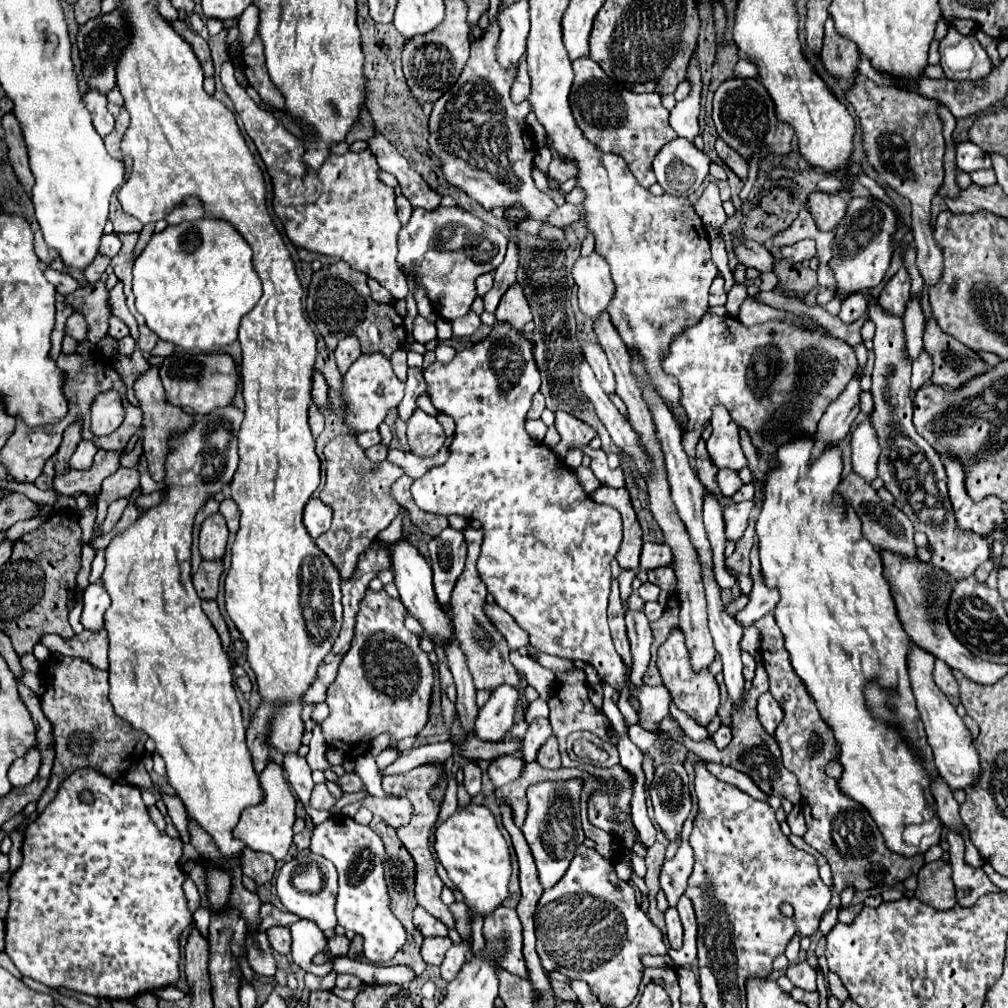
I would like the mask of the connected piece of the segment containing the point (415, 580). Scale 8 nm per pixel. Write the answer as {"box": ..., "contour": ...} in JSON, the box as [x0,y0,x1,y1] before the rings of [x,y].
{"box":[391,538,449,644],"contour":[[[399,538],[393,544],[393,548],[391,548],[391,570],[395,576],[393,582],[401,594],[401,602],[405,604],[409,614],[421,622],[421,626],[425,628],[425,634],[429,634],[435,644],[437,642],[445,644],[445,632],[449,632],[449,624],[445,624],[445,616],[441,616],[441,608],[437,608],[437,598],[433,596],[431,566],[427,564],[427,560],[419,554],[419,550],[407,538]]]}

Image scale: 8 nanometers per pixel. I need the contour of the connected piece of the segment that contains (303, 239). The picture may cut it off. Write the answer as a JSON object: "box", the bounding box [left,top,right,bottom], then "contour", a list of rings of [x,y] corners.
{"box":[221,62,407,298],"contour":[[[231,62],[221,66],[223,90],[231,96],[235,112],[241,116],[247,134],[255,142],[267,172],[273,180],[275,212],[283,220],[285,232],[295,246],[347,260],[353,268],[359,268],[369,278],[379,280],[381,286],[393,292],[395,298],[407,296],[405,274],[397,268],[397,234],[401,222],[397,218],[395,192],[379,178],[379,166],[371,150],[347,152],[343,156],[331,154],[321,170],[311,170],[303,164],[303,142],[287,132],[273,114],[261,110],[235,80],[235,68]]]}

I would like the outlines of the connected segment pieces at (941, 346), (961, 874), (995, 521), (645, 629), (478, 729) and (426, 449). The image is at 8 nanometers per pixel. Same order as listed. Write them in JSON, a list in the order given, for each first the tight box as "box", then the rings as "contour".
[{"box":[923,318,985,386],"contour":[[[933,318],[925,328],[923,342],[925,350],[933,356],[935,362],[935,370],[931,376],[931,382],[935,384],[961,386],[965,384],[965,380],[985,372],[985,362],[965,344],[945,334]]]},{"box":[947,832,999,906],"contour":[[[955,832],[947,834],[947,842],[951,844],[951,868],[953,868],[953,882],[957,888],[957,902],[959,906],[973,906],[979,896],[985,892],[999,892],[999,888],[987,878],[981,868],[971,868],[965,864],[965,844],[963,838]]]},{"box":[943,456,1005,538],"contour":[[[943,456],[943,464],[947,470],[947,488],[949,488],[949,500],[953,504],[955,520],[961,530],[971,530],[983,538],[989,538],[991,532],[999,530],[1005,522],[1001,500],[995,496],[989,496],[981,502],[969,500],[969,494],[965,492],[965,472],[959,460]]]},{"box":[627,610,651,684],"contour":[[[627,610],[627,636],[631,642],[631,654],[633,654],[633,670],[631,680],[635,684],[643,684],[643,674],[649,664],[649,646],[651,646],[651,628],[649,620],[645,616],[645,610]]]},{"box":[475,684,517,742],"contour":[[[507,684],[497,688],[497,692],[491,694],[491,698],[481,708],[475,720],[475,736],[485,742],[505,740],[509,728],[513,726],[515,704],[517,704],[515,688],[509,688]]]},{"box":[407,408,445,458],"contour":[[[417,408],[407,422],[407,440],[413,454],[427,458],[439,452],[445,442],[445,434],[435,416],[429,416],[421,408]]]}]

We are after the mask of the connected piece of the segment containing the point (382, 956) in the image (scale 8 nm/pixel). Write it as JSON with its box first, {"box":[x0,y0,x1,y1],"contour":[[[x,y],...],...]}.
{"box":[309,814,405,964],"contour":[[[337,814],[315,826],[309,850],[331,860],[339,874],[339,896],[337,896],[337,920],[345,930],[357,932],[365,938],[365,956],[375,964],[389,962],[395,952],[405,944],[405,930],[401,922],[389,910],[387,884],[383,874],[385,848],[381,838],[369,828],[357,824],[345,814]]]}

